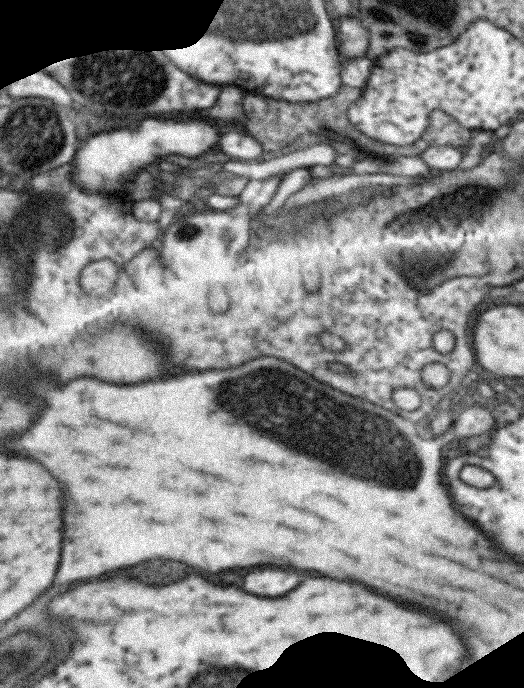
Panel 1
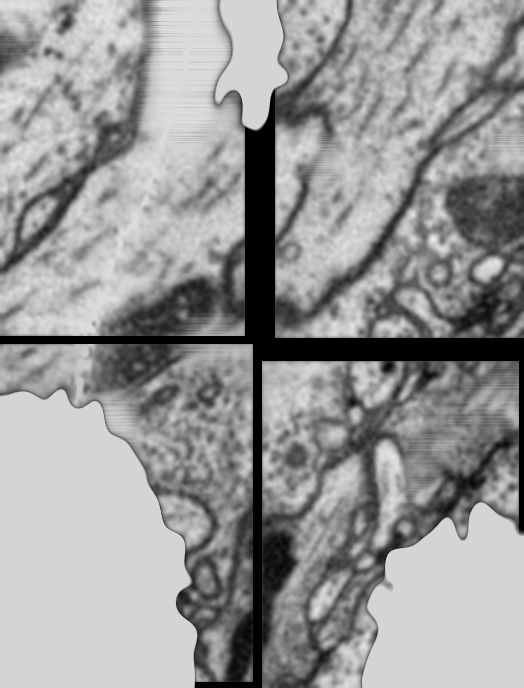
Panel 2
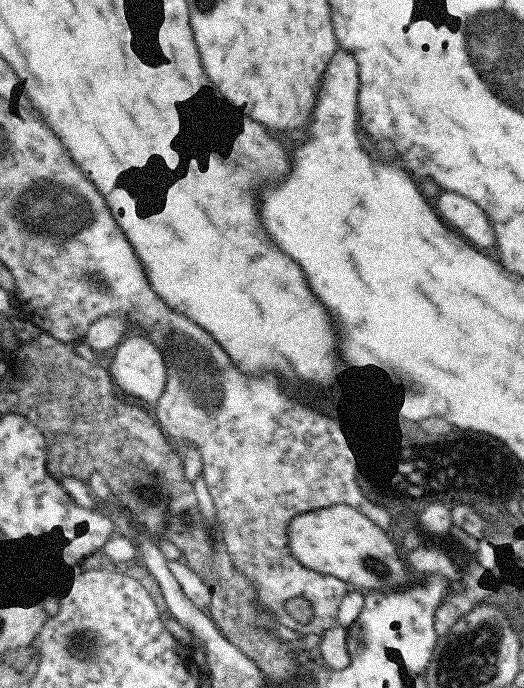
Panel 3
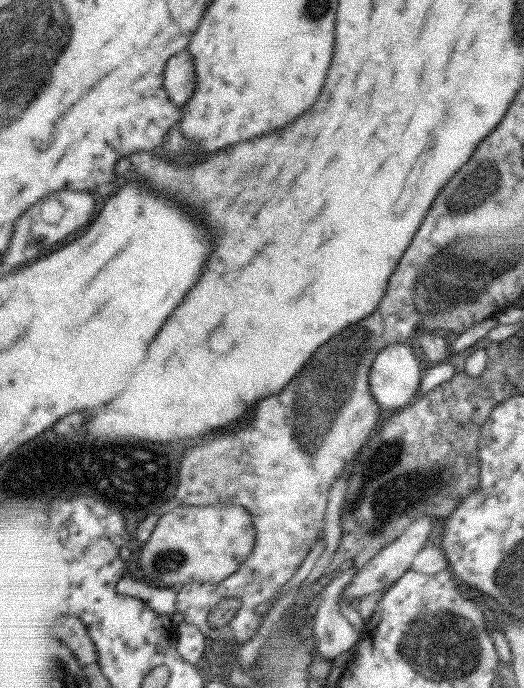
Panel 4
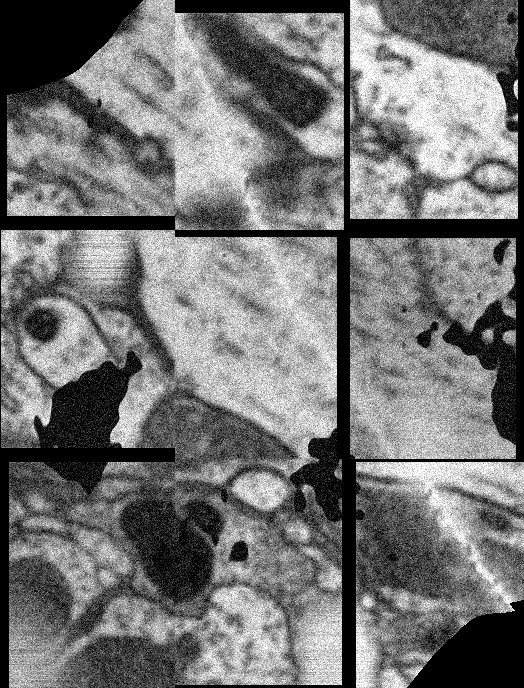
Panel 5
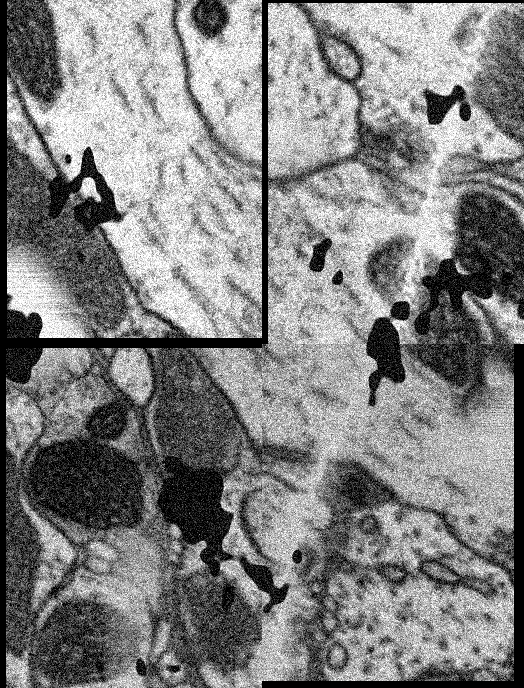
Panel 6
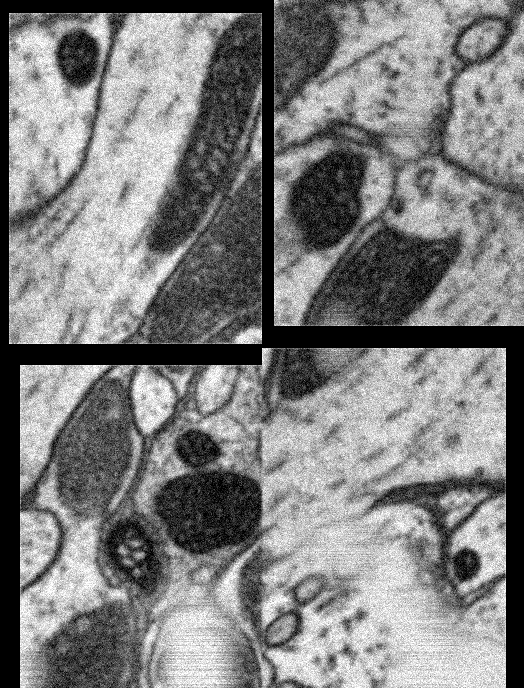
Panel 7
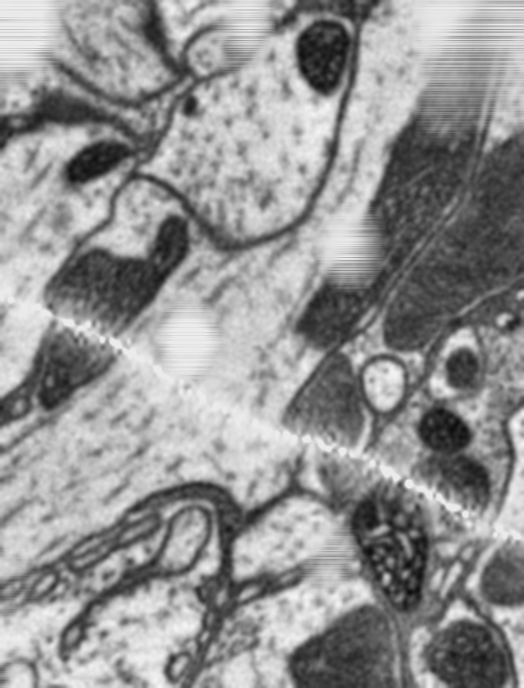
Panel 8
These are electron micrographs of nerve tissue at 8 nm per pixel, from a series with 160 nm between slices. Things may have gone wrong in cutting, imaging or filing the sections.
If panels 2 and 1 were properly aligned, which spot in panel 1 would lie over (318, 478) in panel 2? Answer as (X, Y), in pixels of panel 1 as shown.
(329, 233)

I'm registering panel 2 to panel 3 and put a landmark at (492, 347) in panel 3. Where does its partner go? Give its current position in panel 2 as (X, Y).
(19, 348)

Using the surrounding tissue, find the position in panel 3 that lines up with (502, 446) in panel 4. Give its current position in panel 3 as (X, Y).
(21, 446)

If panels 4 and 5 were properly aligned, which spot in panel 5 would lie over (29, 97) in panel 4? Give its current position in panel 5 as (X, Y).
(431, 37)

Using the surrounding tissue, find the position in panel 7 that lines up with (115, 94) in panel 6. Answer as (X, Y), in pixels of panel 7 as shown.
(164, 121)

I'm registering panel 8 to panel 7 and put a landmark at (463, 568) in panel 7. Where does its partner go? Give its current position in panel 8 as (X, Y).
(229, 570)

